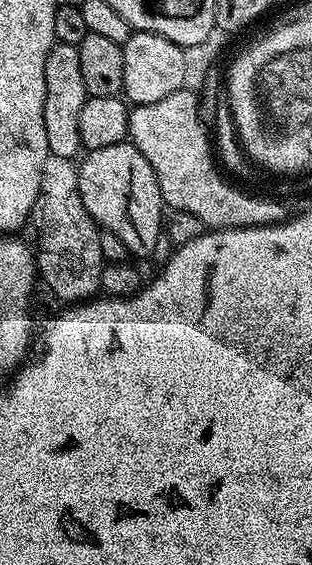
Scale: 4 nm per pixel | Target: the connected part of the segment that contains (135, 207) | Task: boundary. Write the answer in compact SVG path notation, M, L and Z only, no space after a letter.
M127 141L86 151L78 167L78 185L84 208L101 230L116 233L131 256L152 255L156 237L164 229L164 204L156 173L152 173L152 165L148 165L140 149Z

